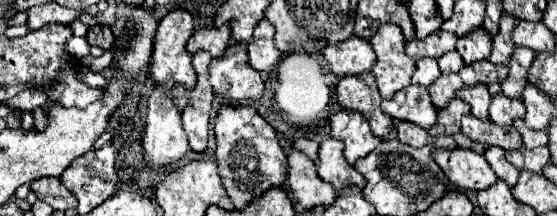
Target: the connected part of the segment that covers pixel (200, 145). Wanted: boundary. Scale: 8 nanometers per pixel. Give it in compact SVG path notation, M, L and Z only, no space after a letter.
M200 51L200 55L194 55L192 67L196 69L198 83L190 95L188 107L182 111L182 125L188 135L190 147L196 153L204 153L208 147L208 125L210 125L210 111L212 111L212 87L208 83L208 65L212 59Z

